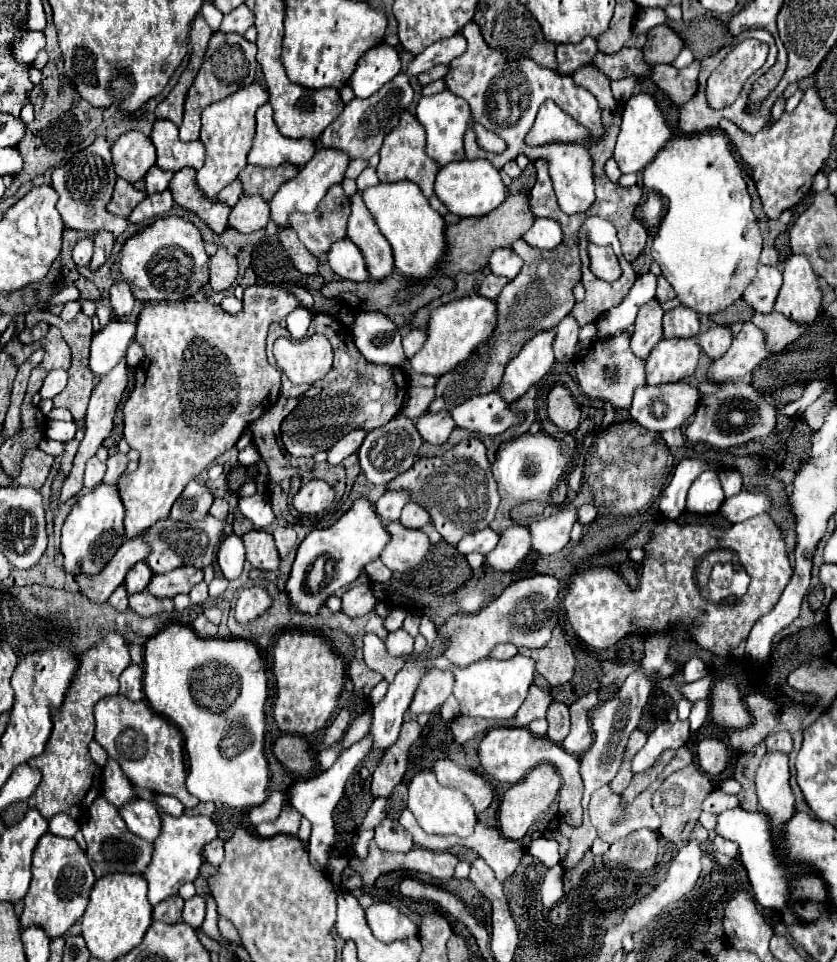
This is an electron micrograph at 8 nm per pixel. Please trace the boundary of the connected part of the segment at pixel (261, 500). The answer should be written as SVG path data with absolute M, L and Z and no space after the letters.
M256 493L252 497L240 497L238 507L242 515L252 521L254 529L264 529L274 521L274 513L270 509L270 497L264 493Z

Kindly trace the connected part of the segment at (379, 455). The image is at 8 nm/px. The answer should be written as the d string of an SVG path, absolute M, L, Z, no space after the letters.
M402 413L396 415L396 419L390 419L384 427L372 429L362 447L358 449L358 457L360 457L360 467L364 471L364 475L368 477L368 481L372 483L390 483L394 477L402 475L404 471L408 471L414 461L416 461L416 453L422 445L422 437L416 431L416 423L408 417L404 417Z

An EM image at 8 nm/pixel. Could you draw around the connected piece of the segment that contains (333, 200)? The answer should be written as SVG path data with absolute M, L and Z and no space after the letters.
M332 185L314 213L294 213L288 225L312 255L326 253L336 241L346 237L346 219L350 215L350 199L340 185Z

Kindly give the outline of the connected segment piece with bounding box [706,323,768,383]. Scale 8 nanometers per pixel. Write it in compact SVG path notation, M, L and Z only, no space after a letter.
M744 323L742 331L734 335L730 349L720 357L714 359L706 371L706 381L710 383L724 383L736 381L742 375L750 373L764 357L768 357L764 335L752 323Z

